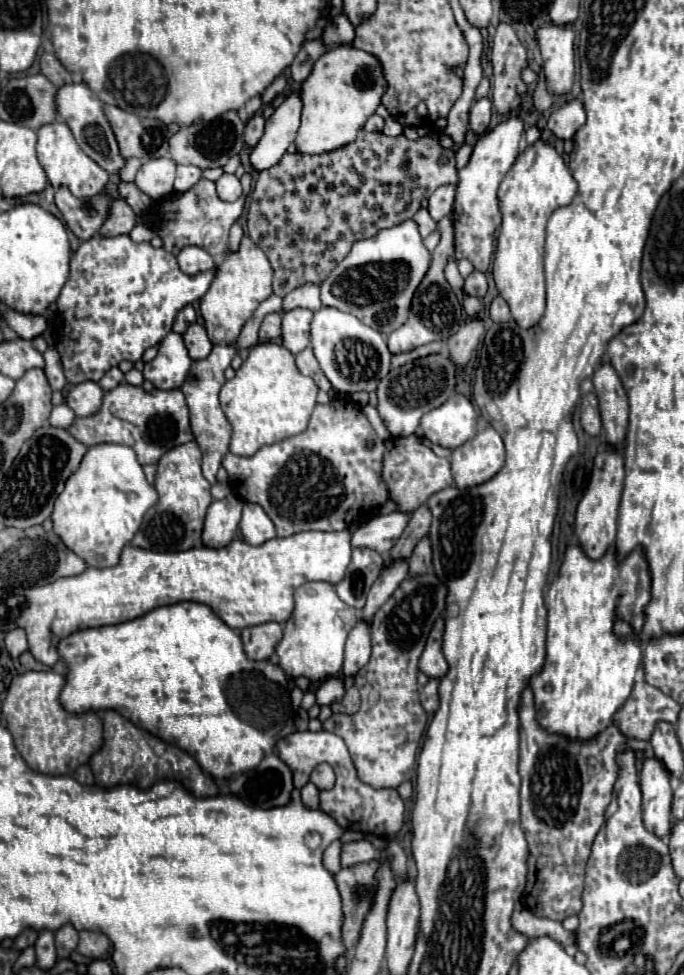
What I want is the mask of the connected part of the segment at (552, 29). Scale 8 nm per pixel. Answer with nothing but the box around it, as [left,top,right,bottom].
[536,22,574,94]

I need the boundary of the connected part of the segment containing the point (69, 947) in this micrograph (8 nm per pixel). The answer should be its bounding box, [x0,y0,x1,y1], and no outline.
[56,924,78,958]

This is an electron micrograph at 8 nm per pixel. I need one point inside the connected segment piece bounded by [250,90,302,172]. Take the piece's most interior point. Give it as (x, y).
(281, 127)

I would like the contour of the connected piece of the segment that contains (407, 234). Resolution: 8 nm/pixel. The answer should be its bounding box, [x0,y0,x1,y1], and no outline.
[320,220,430,336]

